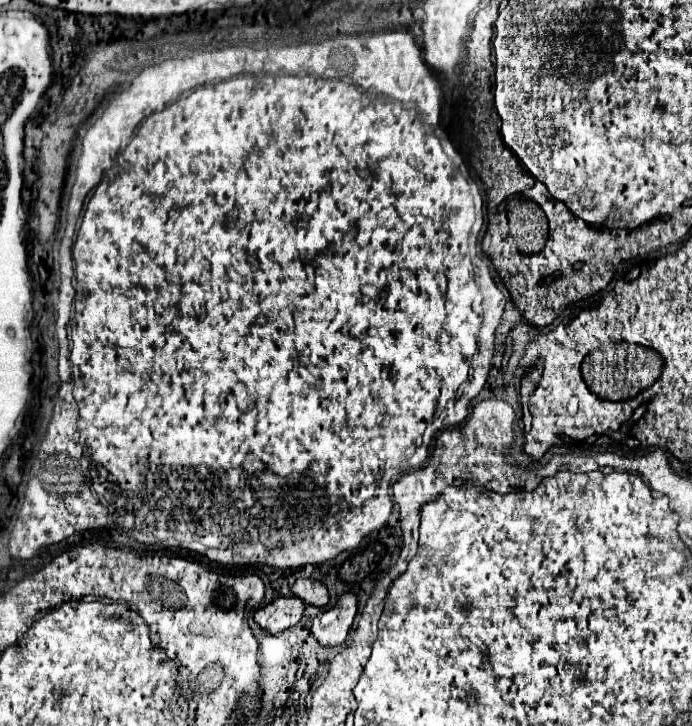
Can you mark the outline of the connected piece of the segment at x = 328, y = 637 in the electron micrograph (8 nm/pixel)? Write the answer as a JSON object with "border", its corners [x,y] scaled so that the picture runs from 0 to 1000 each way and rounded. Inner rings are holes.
{"border":[[[500,815],[491,821],[486,835],[480,840],[465,843],[451,857],[451,873],[465,890],[488,890],[500,882],[503,868],[512,857],[517,840],[517,824],[512,815]]]}

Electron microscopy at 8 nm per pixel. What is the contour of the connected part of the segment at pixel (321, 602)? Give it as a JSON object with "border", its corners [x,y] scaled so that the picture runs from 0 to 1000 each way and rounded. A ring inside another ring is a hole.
{"border":[[[434,796],[425,802],[422,807],[422,818],[436,824],[442,832],[451,832],[451,835],[471,835],[477,821],[474,821],[474,813],[465,802],[460,799],[451,799],[451,796]]]}

